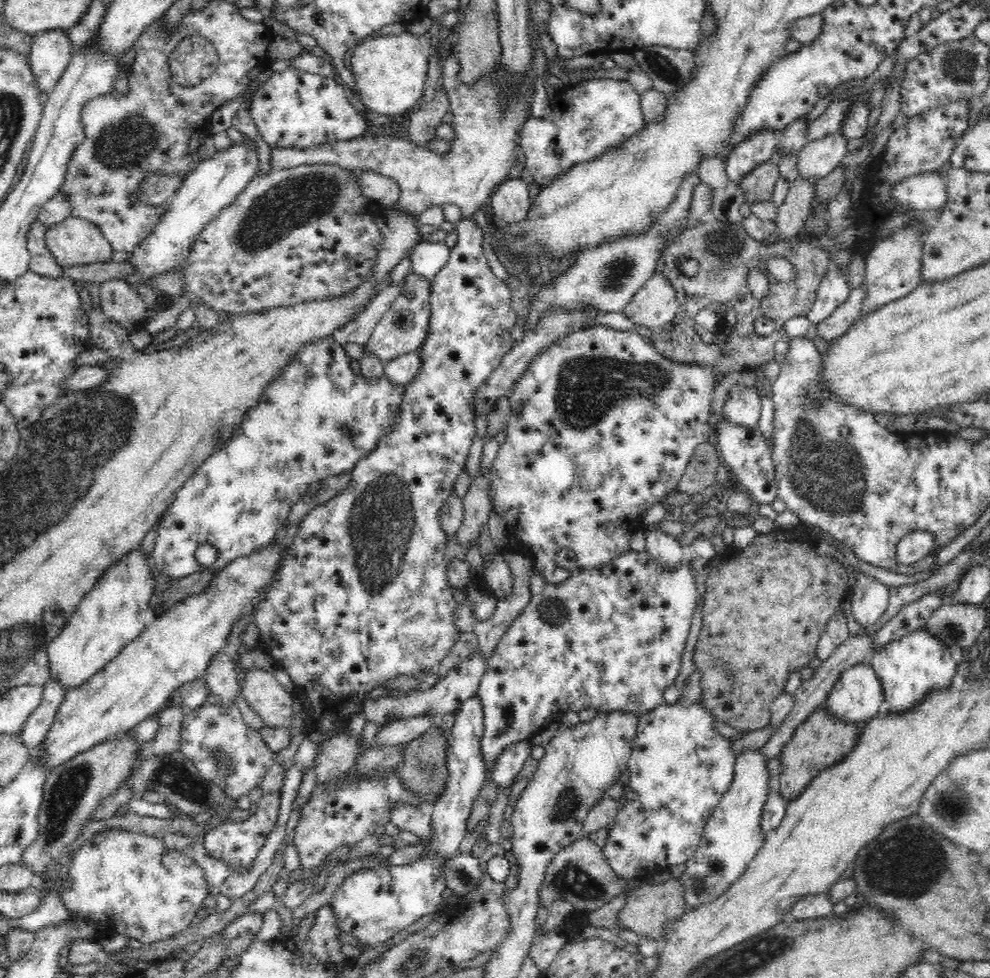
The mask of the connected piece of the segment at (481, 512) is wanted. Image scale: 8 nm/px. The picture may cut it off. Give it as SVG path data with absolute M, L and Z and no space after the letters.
M477 474L473 476L467 493L462 498L464 520L458 529L458 542L462 546L478 544L480 530L487 526L493 503L489 497L489 477Z

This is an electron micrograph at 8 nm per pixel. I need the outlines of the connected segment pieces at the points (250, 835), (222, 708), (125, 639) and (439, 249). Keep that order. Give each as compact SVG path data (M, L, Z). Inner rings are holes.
M279 791L264 794L257 805L258 810L254 814L251 814L248 820L242 822L226 821L216 826L204 838L200 839L200 842L204 844L210 855L236 870L235 878L241 878L244 872L251 870L258 852L262 850L262 846L268 840L270 832L274 830L281 806L281 794L279 794Z
M204 704L189 709L182 720L179 751L194 763L199 776L210 781L212 786L220 786L226 796L238 800L260 787L264 776L272 767L276 753L264 743L261 732L248 727L236 705ZM220 763L226 763L231 772L226 775L220 771Z
M141 546L112 564L84 595L62 632L47 646L51 678L73 689L100 672L156 618L149 608L154 588L152 563Z
M421 241L413 248L411 259L411 270L423 276L430 284L436 278L438 272L448 262L450 250L444 241L430 242Z

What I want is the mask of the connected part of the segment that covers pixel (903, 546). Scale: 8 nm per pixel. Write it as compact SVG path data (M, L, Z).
M912 531L897 544L896 560L904 565L915 565L919 560L938 553L934 545L936 535L928 531Z

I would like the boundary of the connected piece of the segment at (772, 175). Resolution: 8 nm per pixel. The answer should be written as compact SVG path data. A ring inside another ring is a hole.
M773 159L753 168L740 182L746 202L772 201L775 184L780 176L780 169Z

